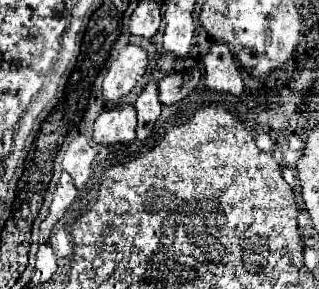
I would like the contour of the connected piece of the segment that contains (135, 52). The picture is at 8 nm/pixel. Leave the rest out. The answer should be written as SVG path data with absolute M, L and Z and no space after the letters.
M128 44L108 68L108 74L102 84L104 98L110 104L116 104L142 78L142 74L146 72L146 66L148 66L146 50L142 46Z

